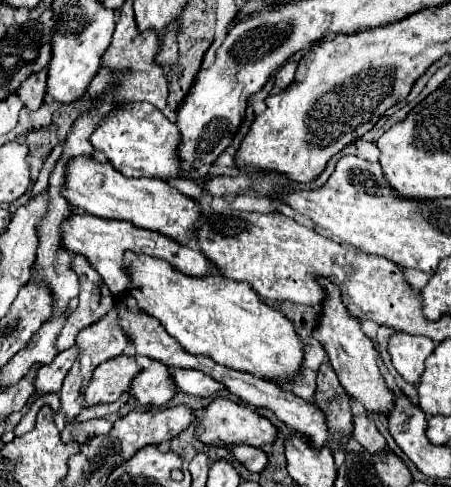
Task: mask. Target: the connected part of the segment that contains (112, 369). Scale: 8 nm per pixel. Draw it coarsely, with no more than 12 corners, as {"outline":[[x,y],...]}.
{"outline":[[119,355],[97,367],[85,405],[117,401],[141,371]]}

